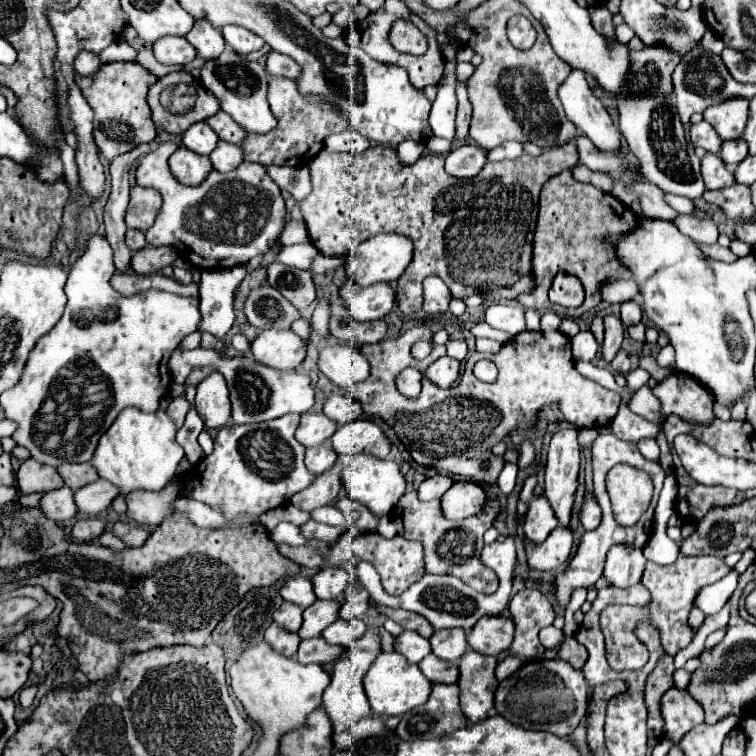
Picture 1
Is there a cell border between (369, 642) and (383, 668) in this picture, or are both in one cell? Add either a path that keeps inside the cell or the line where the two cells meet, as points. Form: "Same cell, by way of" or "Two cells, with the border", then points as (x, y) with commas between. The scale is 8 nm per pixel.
Two cells, with the border (364, 688), (363, 682), (366, 673), (371, 669), (371, 666), (376, 662), (376, 659), (380, 657), (380, 655), (383, 653)

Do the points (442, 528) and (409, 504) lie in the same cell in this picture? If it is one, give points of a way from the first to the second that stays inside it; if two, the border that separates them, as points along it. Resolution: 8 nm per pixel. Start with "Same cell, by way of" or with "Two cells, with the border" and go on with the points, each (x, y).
Same cell, by way of (426, 512)

